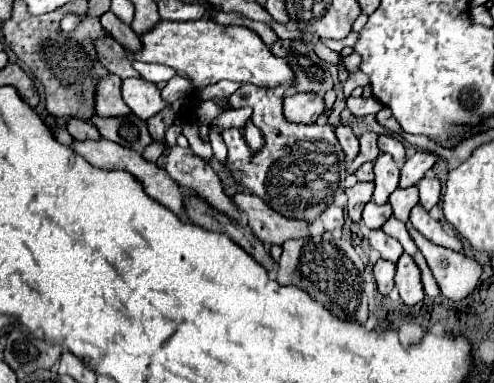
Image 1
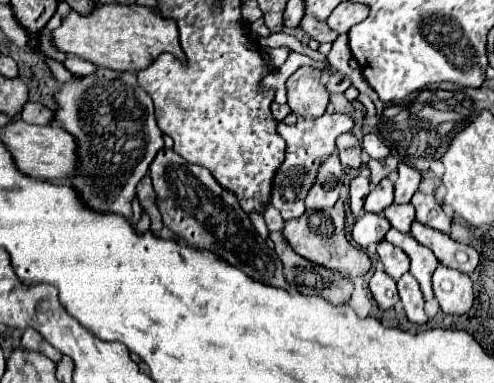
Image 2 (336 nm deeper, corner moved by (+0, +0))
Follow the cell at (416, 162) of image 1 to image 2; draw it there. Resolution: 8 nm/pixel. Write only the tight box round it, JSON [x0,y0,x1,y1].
[394,165,422,203]

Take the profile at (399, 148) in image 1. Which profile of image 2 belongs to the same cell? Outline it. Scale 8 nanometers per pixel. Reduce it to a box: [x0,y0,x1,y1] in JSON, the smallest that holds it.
[362,133,390,159]

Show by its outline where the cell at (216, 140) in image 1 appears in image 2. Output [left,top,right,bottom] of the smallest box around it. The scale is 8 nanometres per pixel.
[262,204,284,232]

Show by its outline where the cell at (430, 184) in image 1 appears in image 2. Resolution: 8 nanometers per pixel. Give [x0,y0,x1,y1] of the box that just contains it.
[412,193,452,233]

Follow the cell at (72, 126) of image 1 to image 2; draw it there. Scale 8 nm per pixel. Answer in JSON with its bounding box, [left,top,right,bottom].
[20,101,54,125]

